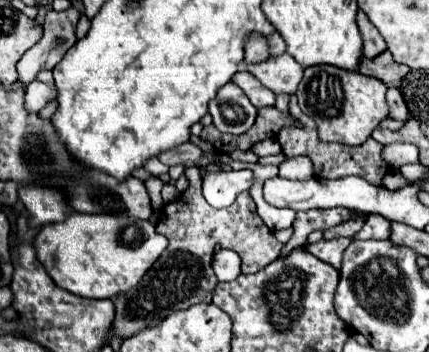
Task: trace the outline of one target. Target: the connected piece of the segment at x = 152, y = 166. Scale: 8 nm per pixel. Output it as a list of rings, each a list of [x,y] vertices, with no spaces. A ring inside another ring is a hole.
[[[149,158],[143,168],[145,168],[147,172],[151,172],[153,176],[161,176],[161,174],[167,174],[167,172],[169,172],[169,168],[167,168],[163,162],[159,162],[159,158]]]

